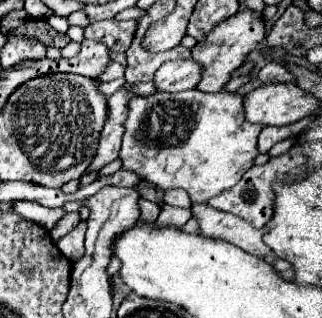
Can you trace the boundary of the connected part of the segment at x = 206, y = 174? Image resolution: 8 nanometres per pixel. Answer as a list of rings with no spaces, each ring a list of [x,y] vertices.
[[[197,88],[177,94],[157,92],[155,96],[137,96],[131,100],[119,156],[123,160],[123,168],[133,170],[139,178],[149,180],[163,190],[185,188],[191,202],[207,202],[223,190],[233,188],[253,166],[253,158],[257,156],[257,136],[261,130],[261,124],[251,124],[243,118],[243,94],[239,92],[205,94]]]

